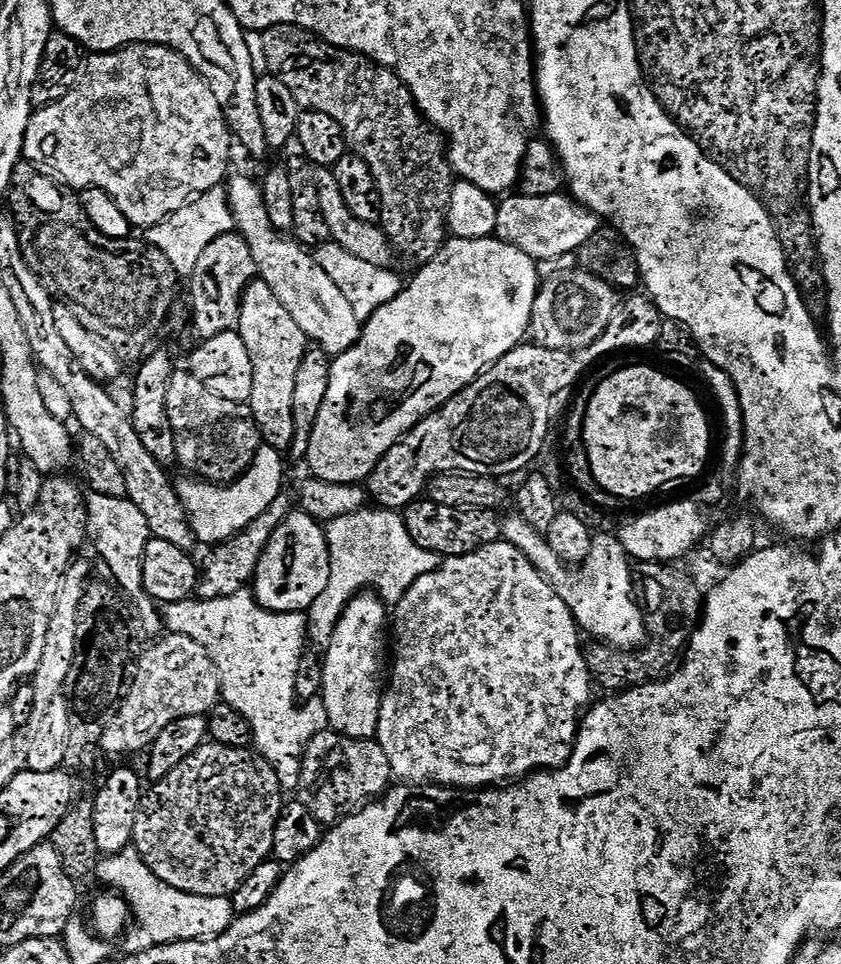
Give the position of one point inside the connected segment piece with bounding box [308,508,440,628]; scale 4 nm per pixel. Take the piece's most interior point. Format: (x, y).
(361, 546)

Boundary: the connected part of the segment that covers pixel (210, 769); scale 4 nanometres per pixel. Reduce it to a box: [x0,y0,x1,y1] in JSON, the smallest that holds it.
[132,742,282,897]

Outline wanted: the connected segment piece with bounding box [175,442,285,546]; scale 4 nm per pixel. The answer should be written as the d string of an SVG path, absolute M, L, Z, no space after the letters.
M264 442L256 452L254 470L231 484L221 486L200 478L191 478L192 480L184 480L175 485L188 525L201 545L217 546L231 539L282 495L285 491L283 458L285 457L280 450Z

